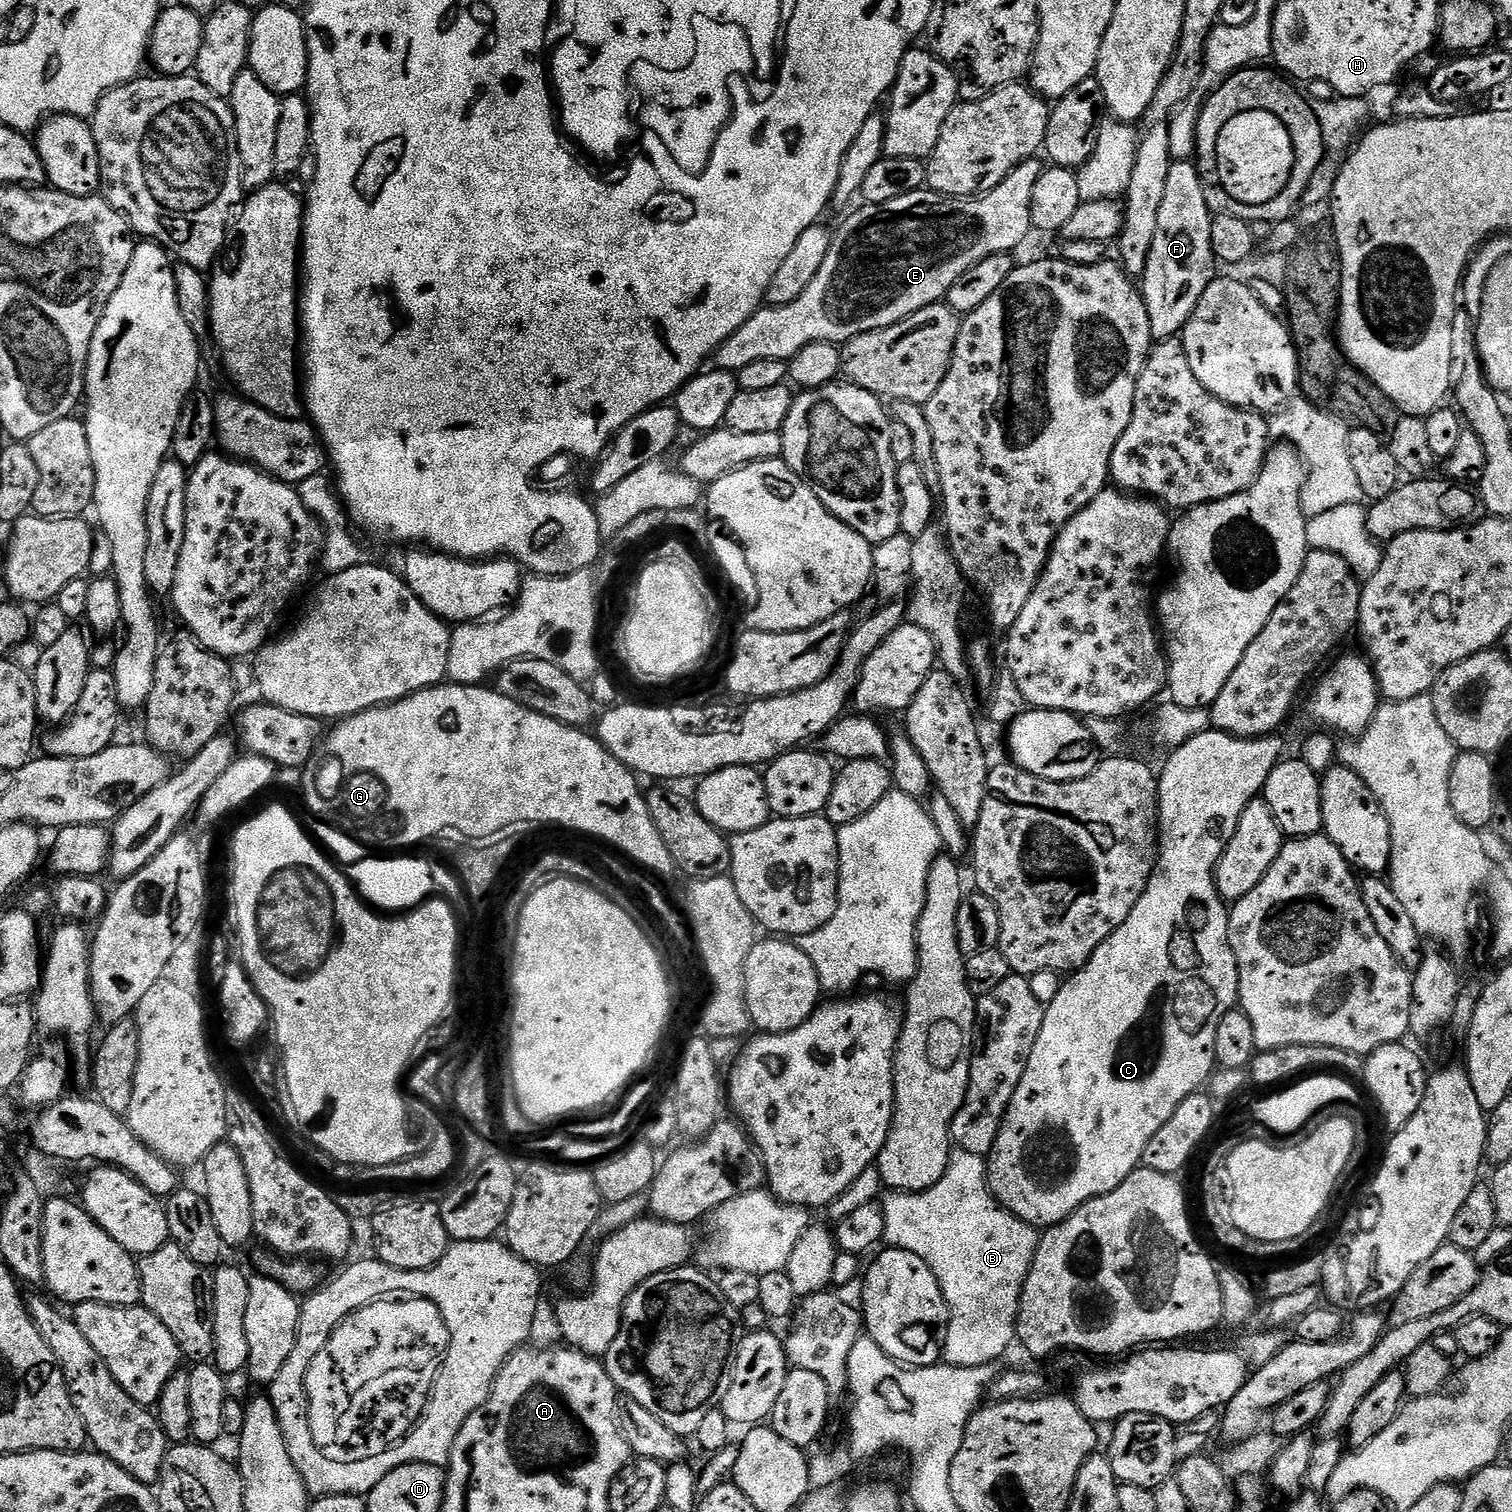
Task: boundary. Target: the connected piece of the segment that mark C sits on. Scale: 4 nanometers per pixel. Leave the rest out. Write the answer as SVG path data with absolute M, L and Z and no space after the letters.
M1209 730L1190 738L1182 746L1171 749L1167 753L1168 761L1164 769L1159 769L1160 782L1160 827L1158 829L1158 855L1156 868L1152 871L1150 882L1138 898L1138 906L1130 910L1130 918L1106 938L1094 950L1094 954L1086 964L1077 968L1061 983L1058 998L1050 1002L1044 1010L1042 1030L1038 1034L1038 1042L1034 1042L1034 1050L1030 1050L1030 1058L1026 1066L1026 1074L1022 1074L1022 1082L1018 1082L1018 1090L1014 1090L1014 1098L1010 1098L1010 1106L1004 1115L1002 1126L992 1144L992 1150L986 1157L986 1179L988 1188L996 1201L1008 1212L1013 1212L1022 1222L1047 1230L1054 1224L1061 1224L1074 1210L1078 1210L1095 1196L1110 1194L1125 1178L1141 1167L1146 1142L1158 1134L1158 1130L1178 1110L1178 1106L1190 1094L1201 1091L1209 1083L1216 1068L1214 1058L1214 1034L1218 1030L1218 1022L1222 1022L1222 1014L1233 1011L1240 998L1238 982L1238 966L1234 958L1234 950L1228 941L1228 913L1226 901L1220 897L1216 889L1216 864L1222 858L1230 838L1234 838L1234 830L1238 830L1238 818L1242 810L1251 800L1257 799L1266 786L1266 778L1270 778L1270 770L1279 764L1285 755L1284 744L1279 735L1273 734L1255 740L1247 740L1244 736L1232 736L1228 732Z

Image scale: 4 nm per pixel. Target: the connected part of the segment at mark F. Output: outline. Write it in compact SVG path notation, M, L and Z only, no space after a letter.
M1174 162L1170 166L1162 210L1158 210L1154 246L1150 246L1142 277L1144 301L1150 314L1150 330L1156 342L1171 340L1183 333L1202 294L1218 276L1218 261L1210 242L1214 214L1206 206L1205 187L1195 163Z

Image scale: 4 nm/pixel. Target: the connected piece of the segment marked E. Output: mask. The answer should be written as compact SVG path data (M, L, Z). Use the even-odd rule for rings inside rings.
M1033 158L1022 162L994 190L975 198L964 199L954 196L942 196L939 192L921 190L906 194L902 198L894 198L894 202L860 206L860 209L853 216L845 218L844 225L840 229L835 229L832 245L830 246L830 254L826 254L826 262L822 262L822 270L818 270L817 276L814 277L814 282L810 282L810 286L806 286L806 290L802 290L802 295L794 302L790 302L781 308L760 307L745 324L738 330L734 330L734 334L730 334L730 338L726 338L726 342L722 342L720 348L716 349L714 360L717 361L715 363L728 372L739 374L746 366L750 366L750 362L758 362L766 358L787 362L798 354L798 350L810 346L815 340L824 340L828 344L843 346L849 340L853 340L858 334L866 334L879 328L894 326L899 320L904 320L910 314L914 314L926 306L941 303L947 297L950 286L954 286L954 282L958 282L958 278L962 278L962 274L966 274L966 270L978 266L978 262L982 262L982 258L990 258L994 254L1002 254L1003 252L1015 253L1015 248L1027 238L1028 232L1031 233L1033 231L1032 219L1030 218L1030 198L1034 198L1034 182L1038 182L1042 171L1042 164L1039 164L1038 161L1039 159Z

